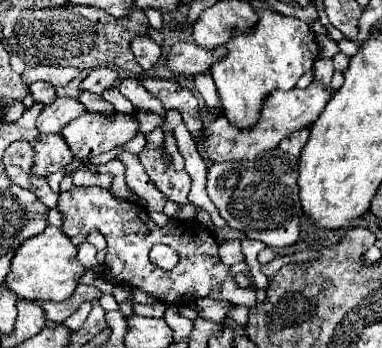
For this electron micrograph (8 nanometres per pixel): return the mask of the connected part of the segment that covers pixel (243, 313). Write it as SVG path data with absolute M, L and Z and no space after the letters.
M236 306L231 309L227 316L238 325L246 325L248 322L250 308L244 306Z

